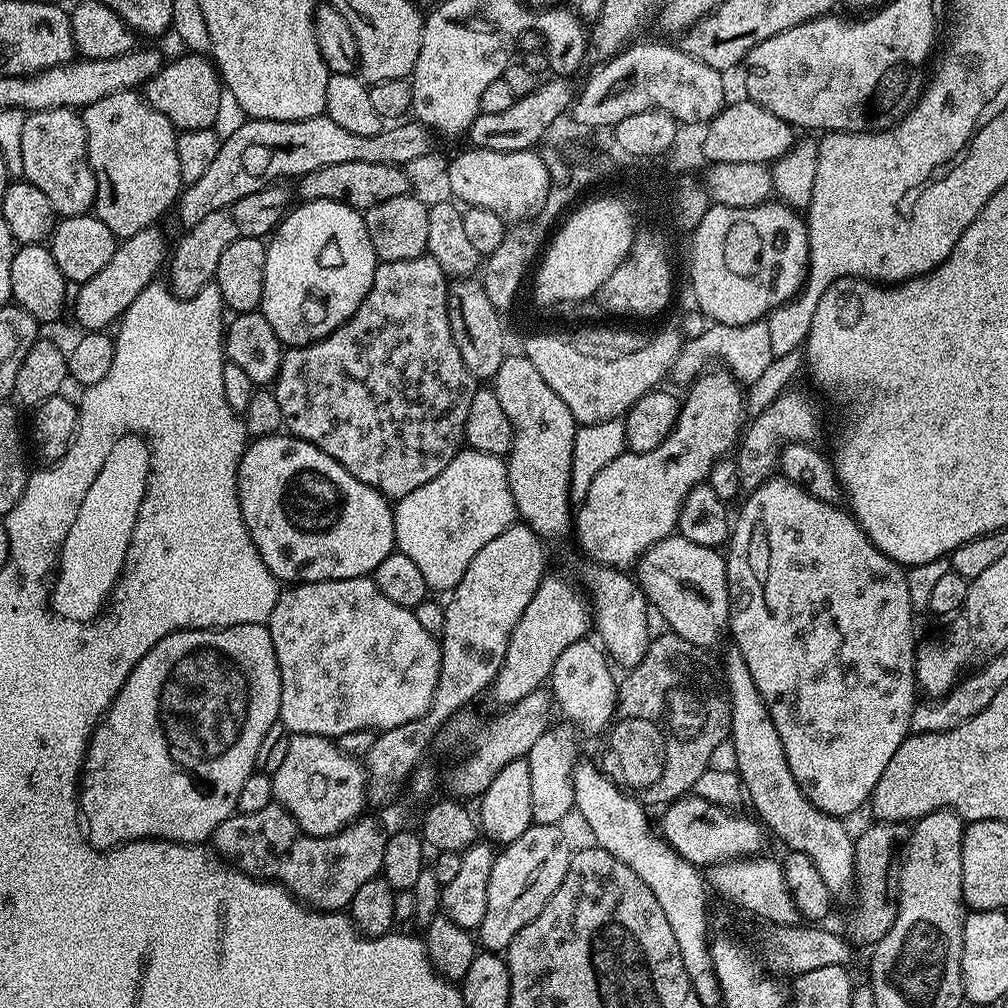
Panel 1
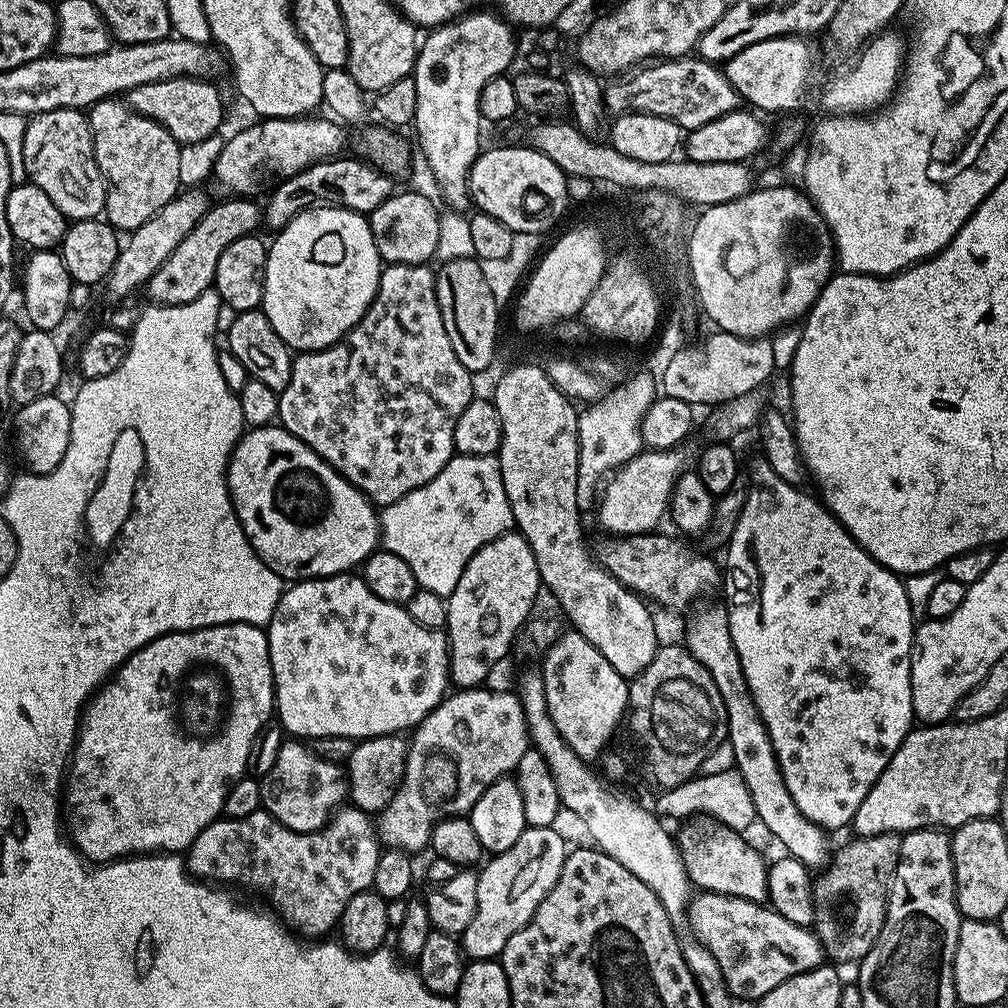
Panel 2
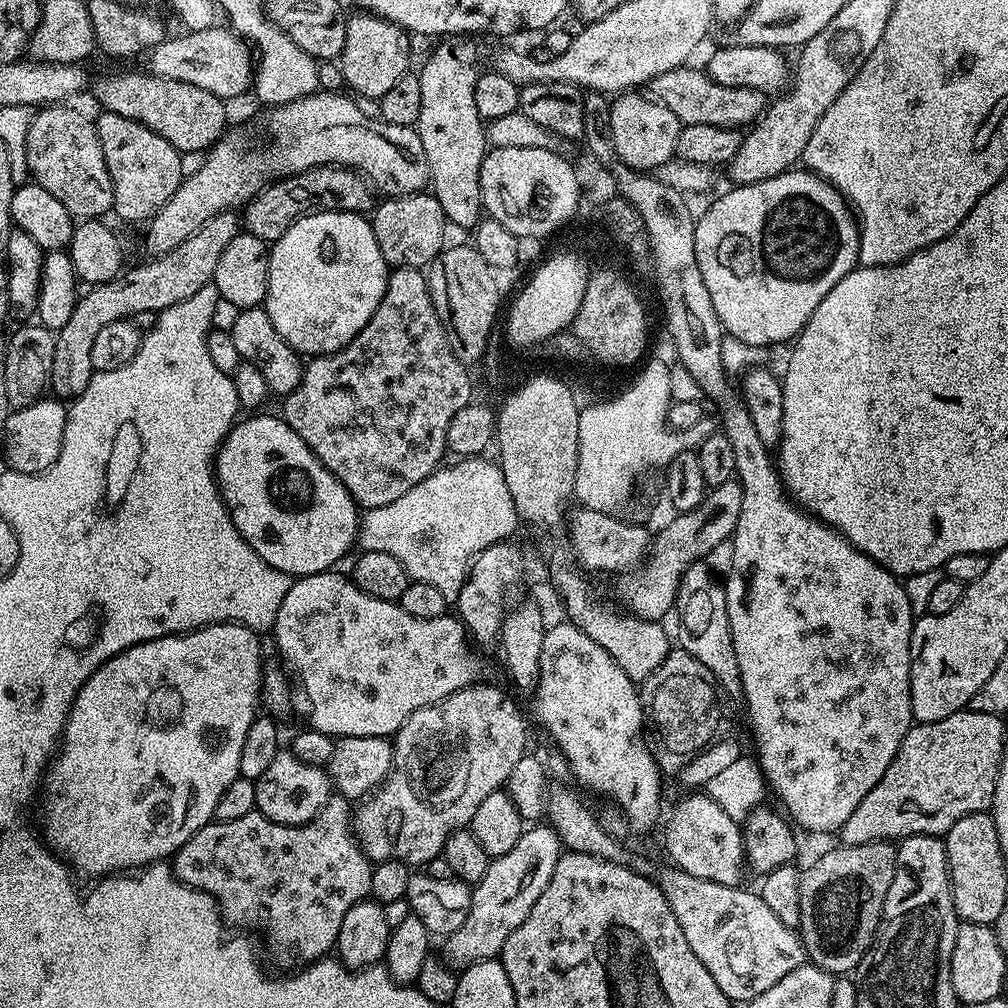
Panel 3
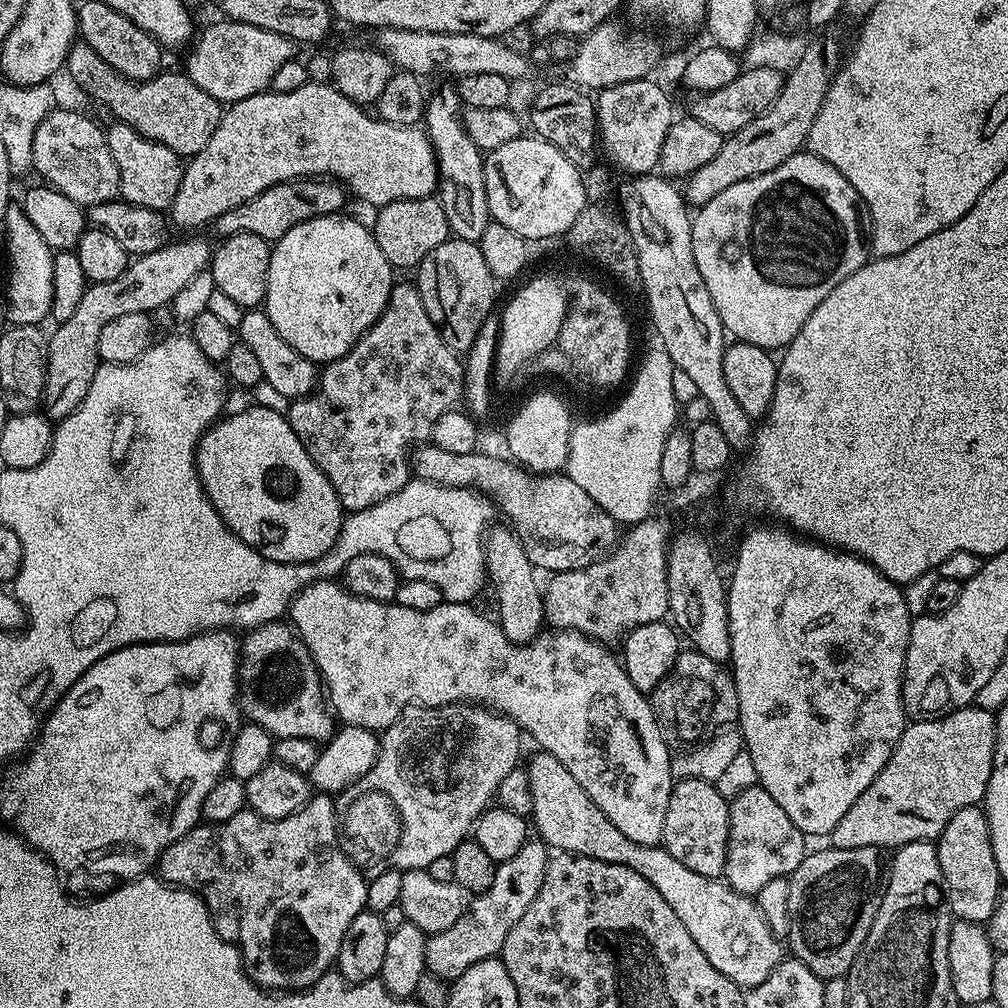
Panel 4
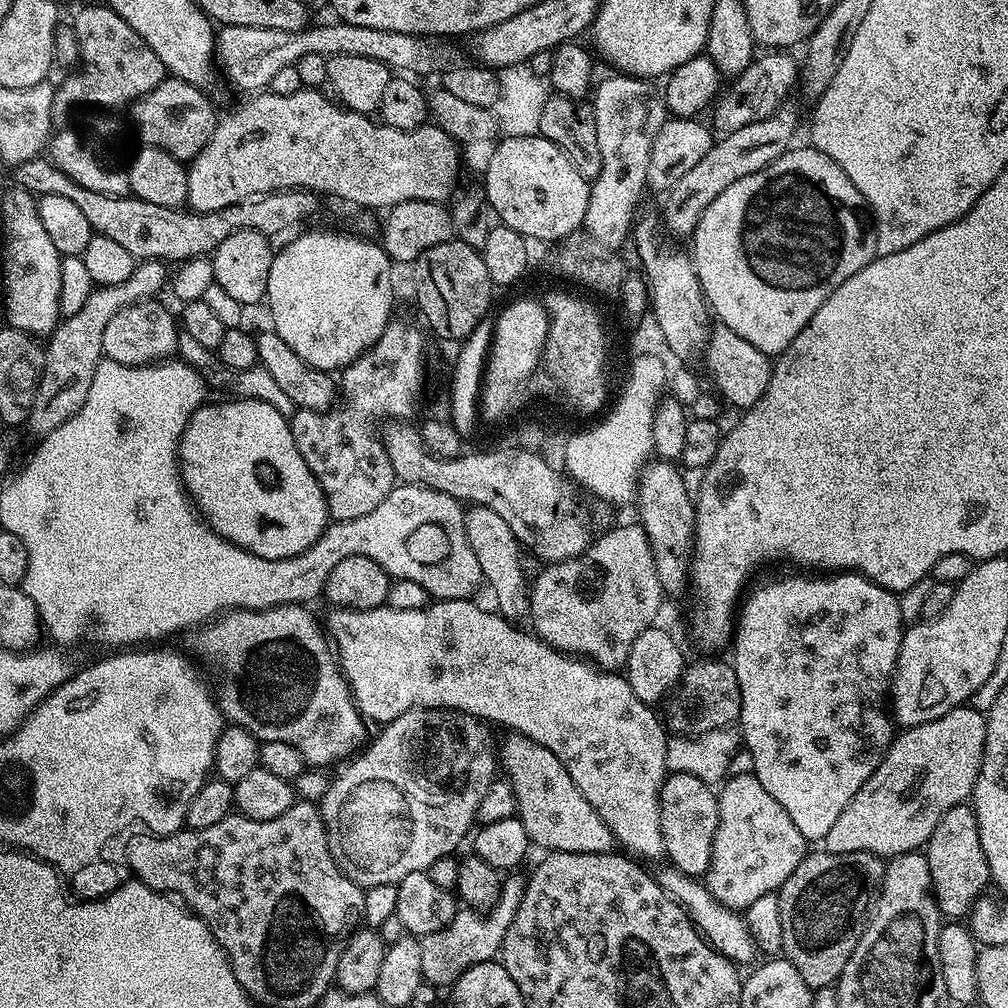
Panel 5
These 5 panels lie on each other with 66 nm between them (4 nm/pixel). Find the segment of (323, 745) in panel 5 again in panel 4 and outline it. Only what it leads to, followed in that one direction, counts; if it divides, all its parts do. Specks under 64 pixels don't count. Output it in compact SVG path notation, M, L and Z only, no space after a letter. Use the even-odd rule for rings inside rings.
M291 623L263 624L251 629L243 637L240 646L240 678L238 703L245 721L262 726L276 740L282 738L310 738L317 742L331 740L334 733L334 716L326 699L326 693L316 663L304 641L296 635Z

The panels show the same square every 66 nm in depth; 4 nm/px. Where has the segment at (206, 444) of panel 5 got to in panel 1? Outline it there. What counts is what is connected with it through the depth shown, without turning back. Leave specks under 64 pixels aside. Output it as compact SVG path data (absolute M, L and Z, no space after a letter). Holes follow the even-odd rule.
M277 434L253 439L240 459L236 489L246 530L262 562L266 562L270 574L274 574L277 581L297 585L371 577L382 558L396 548L392 517L394 508L388 497L358 482L358 478L334 462L330 454L297 436Z

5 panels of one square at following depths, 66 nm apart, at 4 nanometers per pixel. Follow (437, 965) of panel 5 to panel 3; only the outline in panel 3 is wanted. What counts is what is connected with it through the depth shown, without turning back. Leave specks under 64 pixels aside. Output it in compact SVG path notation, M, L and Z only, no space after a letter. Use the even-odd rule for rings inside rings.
M544 826L529 827L518 838L514 850L495 857L489 863L486 874L472 888L470 914L466 914L466 922L462 922L462 926L443 941L447 963L463 970L470 964L497 959L502 946L506 946L506 938L526 922L526 914L534 910L538 894L546 890L546 882L550 882L550 874L554 874L554 866L558 866L558 858L562 855L555 828L540 827Z

